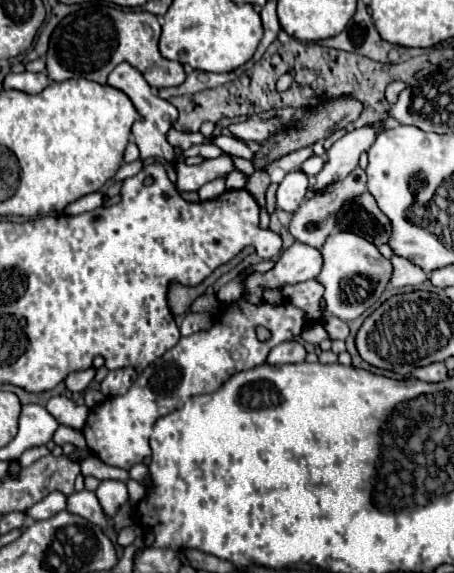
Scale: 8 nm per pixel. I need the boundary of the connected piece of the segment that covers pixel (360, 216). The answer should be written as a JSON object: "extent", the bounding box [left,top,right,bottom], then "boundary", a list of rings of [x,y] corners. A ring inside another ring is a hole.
{"extent":[338,192,392,246],"boundary":[[[364,192],[360,198],[350,202],[348,206],[344,206],[344,210],[338,216],[338,224],[344,230],[352,230],[352,232],[364,236],[366,240],[374,242],[376,246],[388,242],[390,234],[392,234],[390,220],[386,218],[386,214],[382,214],[382,210],[378,208],[378,204],[374,202],[374,196],[370,192]]]}

